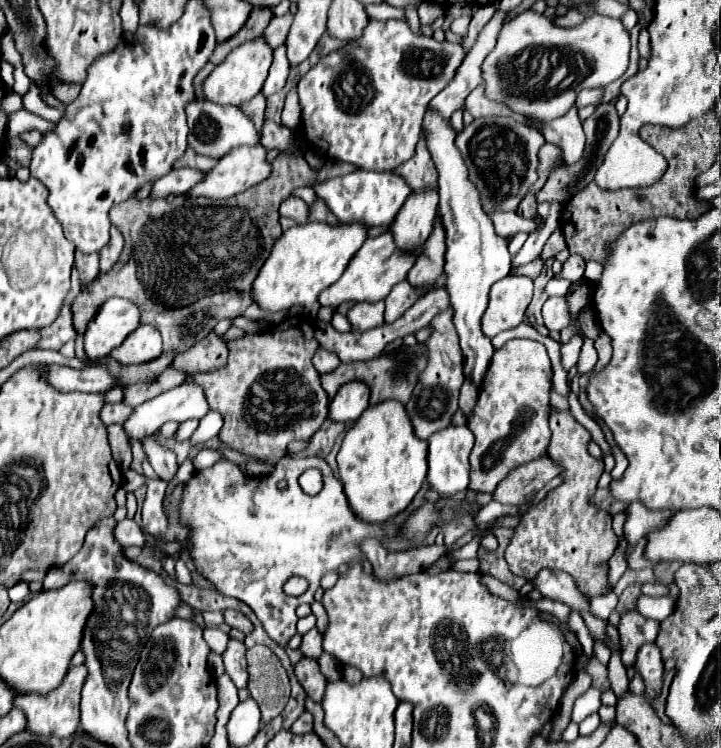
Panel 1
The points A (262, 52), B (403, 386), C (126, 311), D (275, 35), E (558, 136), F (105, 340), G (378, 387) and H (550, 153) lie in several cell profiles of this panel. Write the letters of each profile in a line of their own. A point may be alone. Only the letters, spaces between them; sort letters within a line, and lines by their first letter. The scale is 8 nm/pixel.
A
B G
C F
D
E
H

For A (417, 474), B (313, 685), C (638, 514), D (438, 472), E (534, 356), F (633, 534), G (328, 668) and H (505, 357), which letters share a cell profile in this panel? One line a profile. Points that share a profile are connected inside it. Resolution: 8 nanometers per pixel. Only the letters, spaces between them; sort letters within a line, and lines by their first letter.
A
B
C F
D
E H
G

